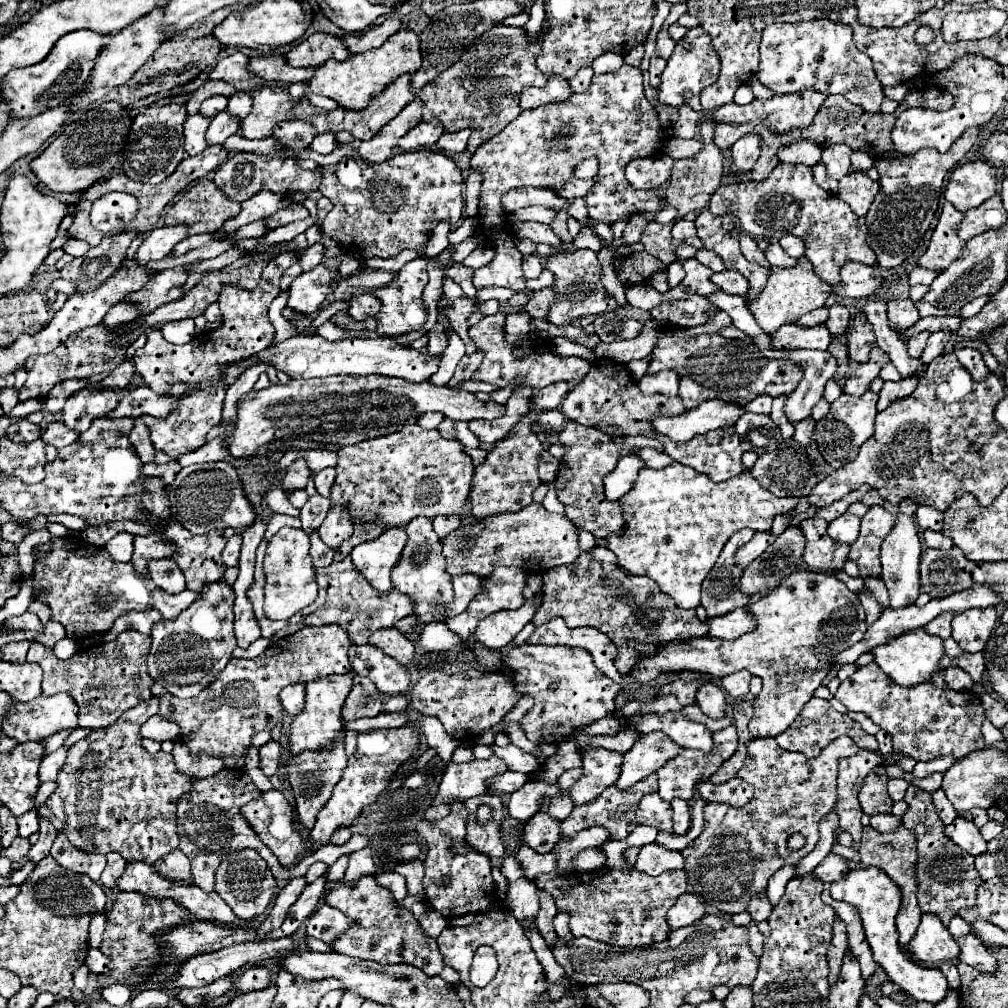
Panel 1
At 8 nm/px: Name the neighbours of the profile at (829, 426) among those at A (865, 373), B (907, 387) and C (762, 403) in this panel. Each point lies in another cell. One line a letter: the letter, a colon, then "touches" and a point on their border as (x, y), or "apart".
A: touches (855, 395)
B: touches (876, 403)
C: apart

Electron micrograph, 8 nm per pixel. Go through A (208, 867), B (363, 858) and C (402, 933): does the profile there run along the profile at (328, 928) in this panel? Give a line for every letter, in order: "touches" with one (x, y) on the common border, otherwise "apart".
A: apart
B: apart
C: touches (342, 913)

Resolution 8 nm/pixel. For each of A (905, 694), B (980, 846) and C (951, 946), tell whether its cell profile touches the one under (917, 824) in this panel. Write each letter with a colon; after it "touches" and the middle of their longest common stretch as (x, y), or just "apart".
A: apart
B: touches (956, 844)
C: touches (937, 916)

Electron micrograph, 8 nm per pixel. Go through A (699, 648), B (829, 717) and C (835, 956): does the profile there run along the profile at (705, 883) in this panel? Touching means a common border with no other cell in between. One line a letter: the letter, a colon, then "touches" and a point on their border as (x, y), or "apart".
A: touches (764, 737)
B: touches (820, 750)
C: apart

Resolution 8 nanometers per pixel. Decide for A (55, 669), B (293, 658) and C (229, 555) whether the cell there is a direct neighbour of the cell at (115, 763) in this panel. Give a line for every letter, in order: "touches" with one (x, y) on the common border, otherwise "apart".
A: touches (123, 714)
B: touches (159, 703)
C: apart

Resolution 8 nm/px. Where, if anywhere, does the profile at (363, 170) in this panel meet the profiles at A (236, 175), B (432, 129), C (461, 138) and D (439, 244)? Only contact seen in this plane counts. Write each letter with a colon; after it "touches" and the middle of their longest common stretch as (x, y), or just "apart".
A: touches (321, 178)
B: touches (415, 150)
C: touches (442, 152)
D: touches (436, 226)

